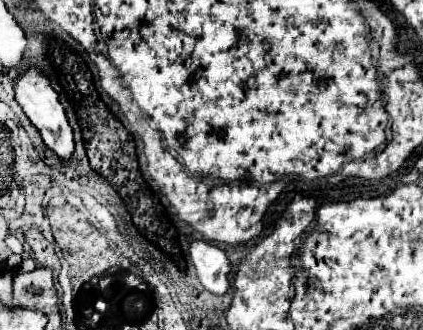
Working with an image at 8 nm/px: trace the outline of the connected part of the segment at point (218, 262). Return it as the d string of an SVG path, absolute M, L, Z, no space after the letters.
M192 239L188 245L188 253L204 289L216 295L224 295L228 291L226 275L230 271L230 261L226 253L202 239Z

